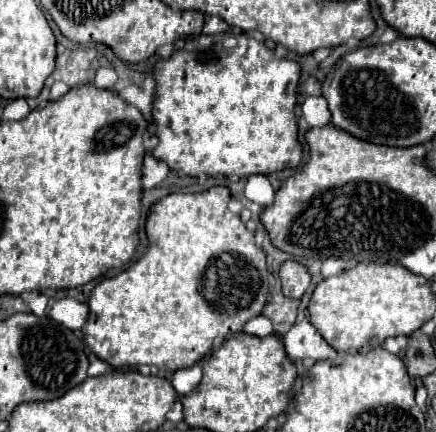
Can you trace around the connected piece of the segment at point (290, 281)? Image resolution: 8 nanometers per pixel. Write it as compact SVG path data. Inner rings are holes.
M286 261L280 267L280 277L282 277L284 295L292 299L300 299L312 283L312 275L308 273L308 267L298 261Z

